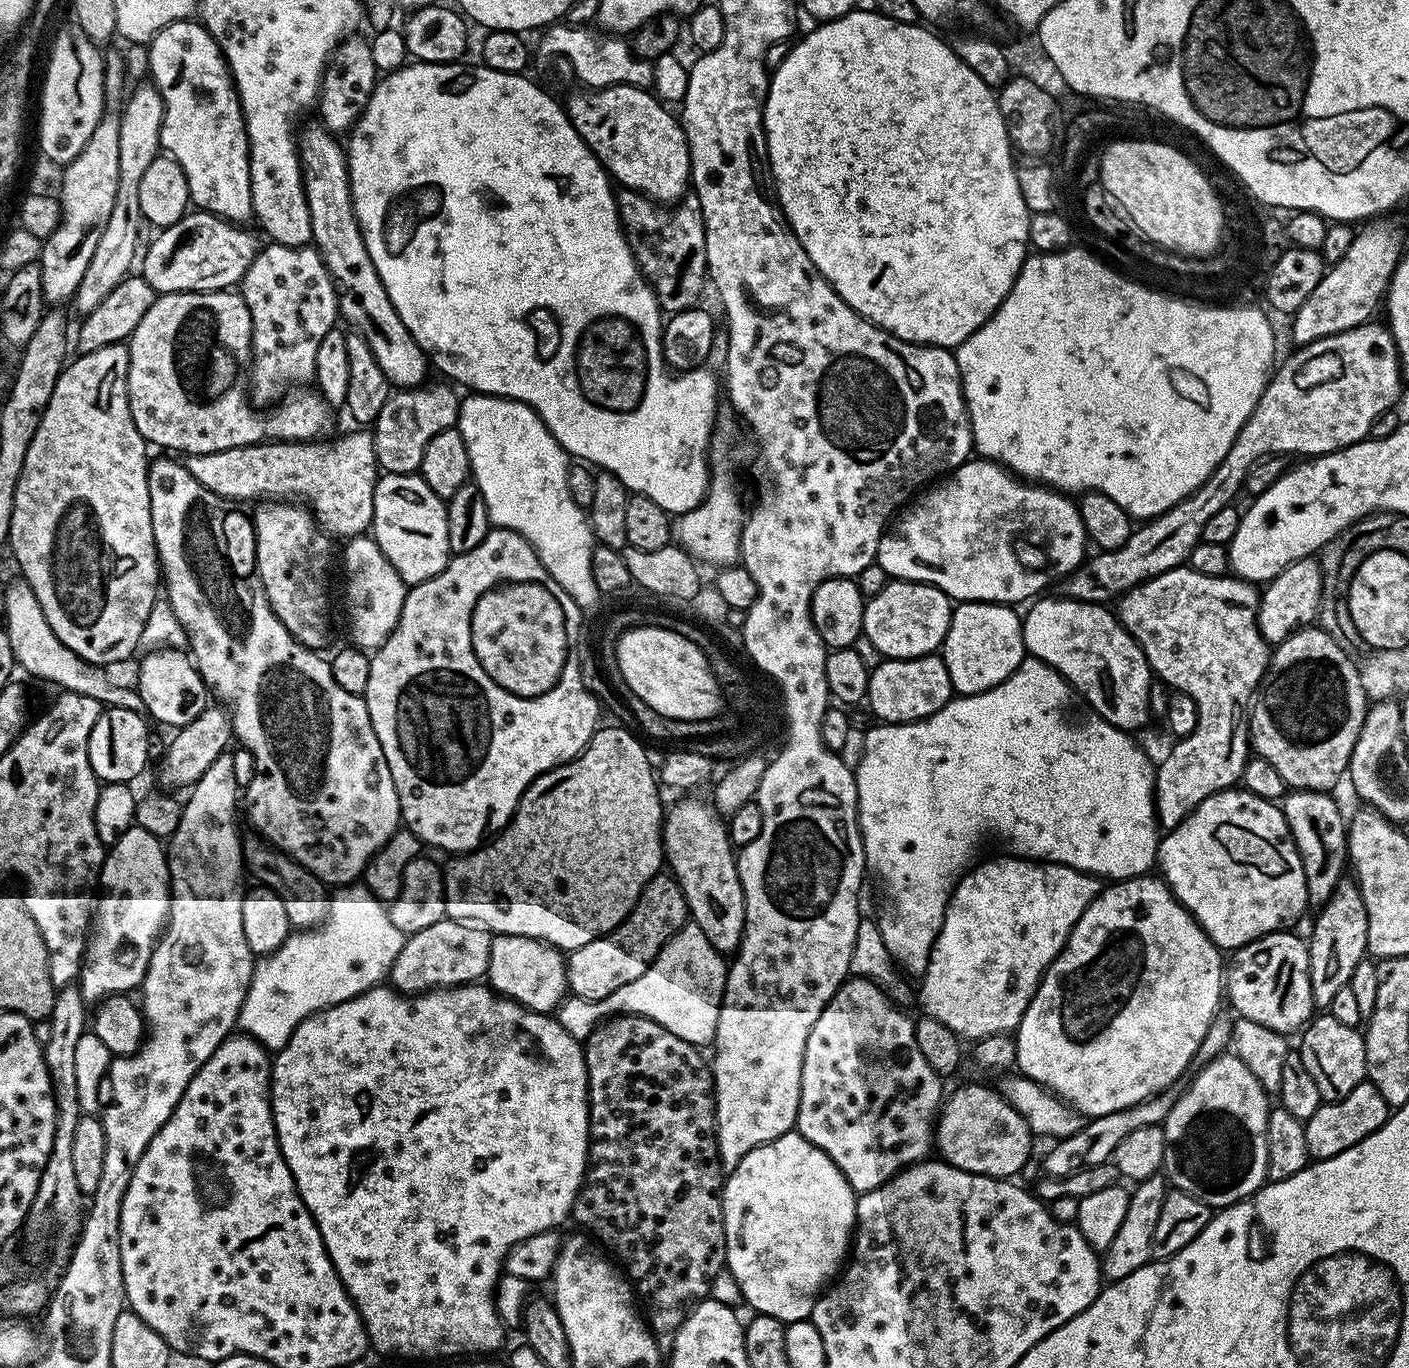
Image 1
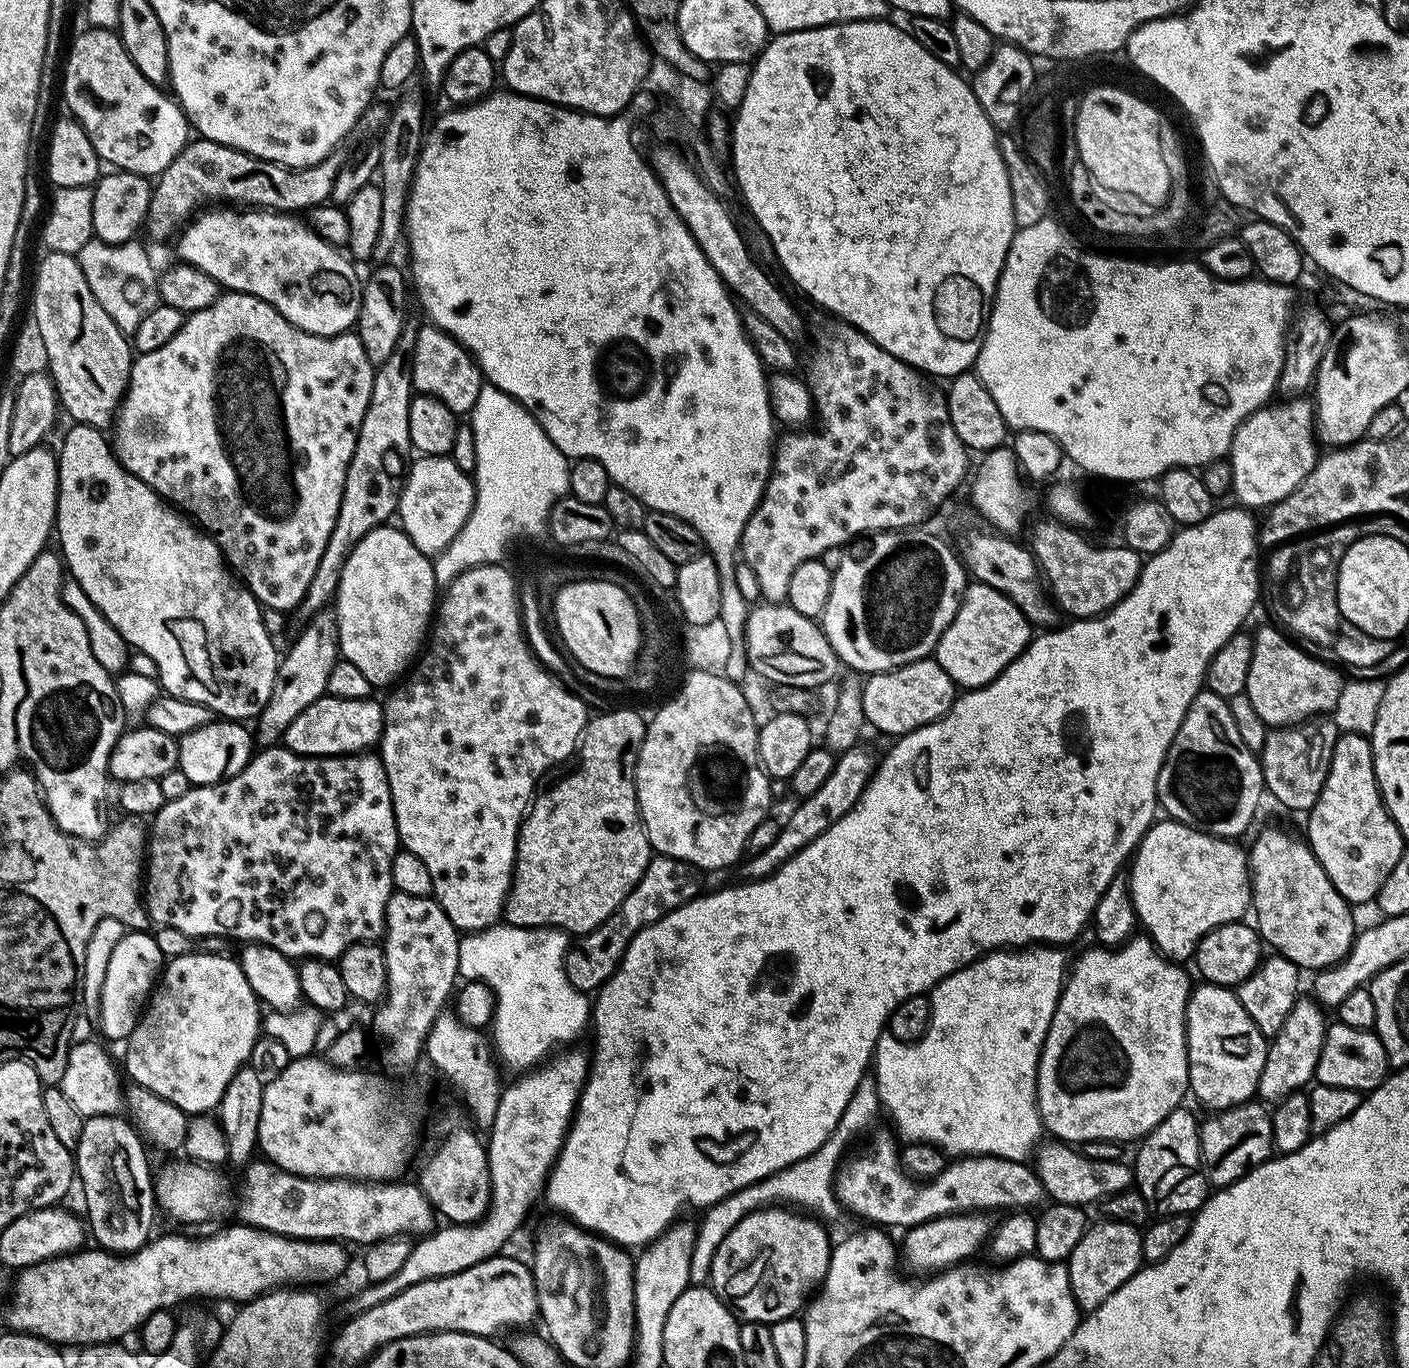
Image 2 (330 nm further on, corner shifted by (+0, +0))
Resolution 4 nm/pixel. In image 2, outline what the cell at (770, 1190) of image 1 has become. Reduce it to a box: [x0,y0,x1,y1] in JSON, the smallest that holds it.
[711,1206,833,1326]

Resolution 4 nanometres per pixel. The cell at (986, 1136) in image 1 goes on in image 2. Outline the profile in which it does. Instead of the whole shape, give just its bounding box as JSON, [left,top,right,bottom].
[1034,1142,1134,1206]

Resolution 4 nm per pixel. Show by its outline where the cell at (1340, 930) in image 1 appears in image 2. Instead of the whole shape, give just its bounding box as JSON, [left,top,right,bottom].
[1256,999,1330,1102]

